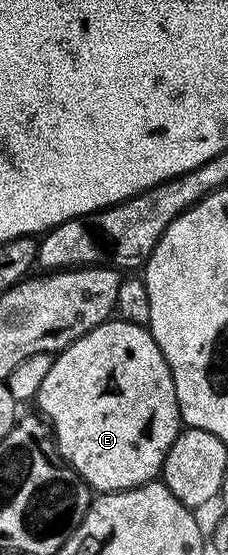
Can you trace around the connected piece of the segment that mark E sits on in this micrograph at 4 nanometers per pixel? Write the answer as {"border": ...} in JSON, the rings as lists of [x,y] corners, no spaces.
{"border":[[[109,320],[103,322],[98,328],[86,332],[59,351],[54,357],[53,367],[50,368],[50,372],[47,373],[46,378],[42,381],[41,387],[38,388],[34,399],[34,406],[37,406],[35,409],[46,419],[54,435],[54,446],[58,451],[59,457],[79,474],[81,480],[86,485],[91,486],[93,491],[100,494],[118,493],[122,490],[134,489],[137,486],[146,485],[147,482],[153,481],[163,471],[166,452],[170,452],[170,444],[174,444],[174,440],[179,436],[182,429],[180,409],[178,408],[172,373],[162,356],[162,352],[158,348],[158,344],[152,339],[152,331],[145,328],[141,323],[140,327],[136,322],[116,321]]]}

